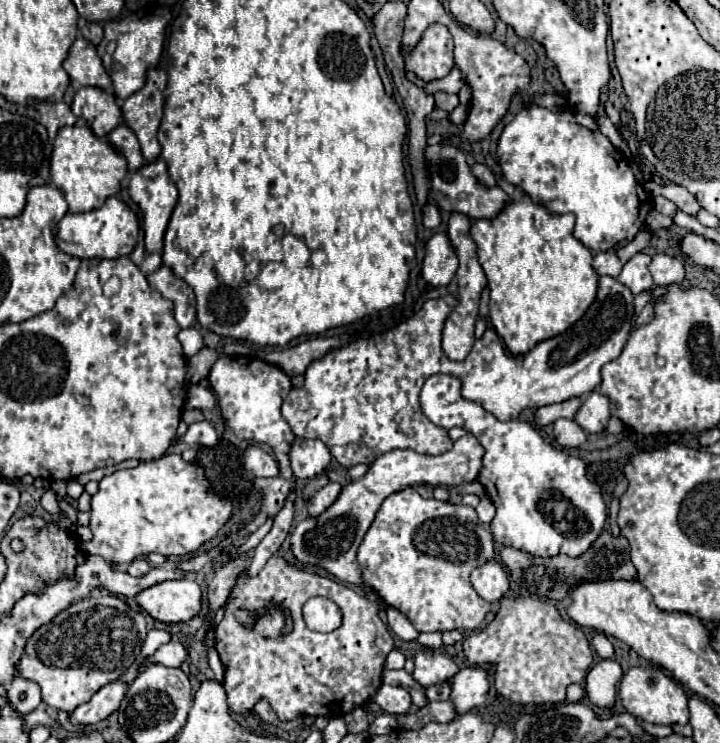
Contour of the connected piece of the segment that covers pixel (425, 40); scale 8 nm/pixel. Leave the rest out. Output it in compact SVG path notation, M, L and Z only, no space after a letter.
M439 24L429 26L417 46L403 54L403 60L405 68L413 70L425 82L445 78L455 66L449 30Z

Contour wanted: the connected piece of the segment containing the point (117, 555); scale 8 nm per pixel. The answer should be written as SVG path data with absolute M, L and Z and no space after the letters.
M165 454L165 456L157 458L157 460L141 462L137 468L131 468L131 470L117 470L117 472L105 476L105 478L99 482L99 490L97 490L97 494L91 498L91 524L89 524L89 526L91 526L93 538L91 538L89 542L81 542L81 550L83 550L85 554L97 554L97 556L105 558L107 562L131 562L131 560L135 560L137 556L147 556L149 552L157 552L157 554L163 554L163 556L171 556L171 554L183 556L183 554L189 554L189 552L197 550L203 542L211 540L211 538L217 534L217 530L229 520L229 516L231 516L231 502L209 492L209 482L205 480L201 466L197 466L197 464L193 464L193 462L183 462L181 456L177 456L177 454Z

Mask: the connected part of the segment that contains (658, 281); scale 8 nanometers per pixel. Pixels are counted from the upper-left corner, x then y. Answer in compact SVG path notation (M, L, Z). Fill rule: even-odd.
M655 254L651 258L649 270L651 270L655 286L669 286L673 282L683 282L683 278L685 278L683 262L675 256L667 256L667 254Z

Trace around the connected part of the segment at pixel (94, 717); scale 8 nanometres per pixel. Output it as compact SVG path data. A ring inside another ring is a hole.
M121 680L103 686L89 702L77 706L69 714L69 720L73 724L81 724L81 726L93 726L93 724L105 720L119 708L119 702L123 700L125 690L127 690L127 684L123 684Z

